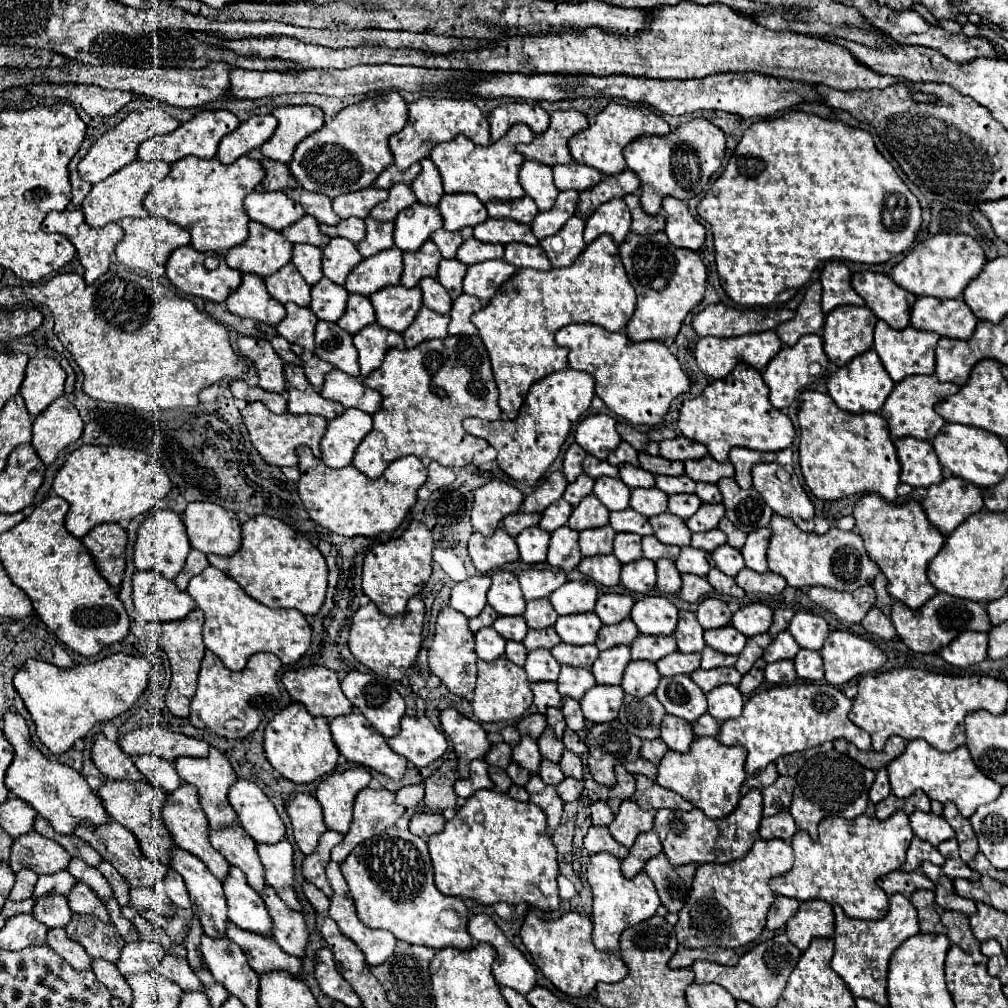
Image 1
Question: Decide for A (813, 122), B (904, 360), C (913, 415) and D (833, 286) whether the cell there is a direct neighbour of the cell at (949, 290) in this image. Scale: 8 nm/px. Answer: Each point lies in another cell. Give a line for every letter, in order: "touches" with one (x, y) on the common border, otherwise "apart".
A: touches (910, 248)
B: apart
C: apart
D: apart

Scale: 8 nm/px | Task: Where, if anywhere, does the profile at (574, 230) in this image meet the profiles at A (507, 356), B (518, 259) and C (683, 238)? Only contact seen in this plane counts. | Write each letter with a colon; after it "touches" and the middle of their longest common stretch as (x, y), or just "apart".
A: touches (572, 262)
B: touches (546, 255)
C: apart

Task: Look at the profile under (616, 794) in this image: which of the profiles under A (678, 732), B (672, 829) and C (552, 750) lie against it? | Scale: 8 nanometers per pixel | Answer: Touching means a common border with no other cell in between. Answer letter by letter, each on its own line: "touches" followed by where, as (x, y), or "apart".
A: apart
B: apart
C: apart

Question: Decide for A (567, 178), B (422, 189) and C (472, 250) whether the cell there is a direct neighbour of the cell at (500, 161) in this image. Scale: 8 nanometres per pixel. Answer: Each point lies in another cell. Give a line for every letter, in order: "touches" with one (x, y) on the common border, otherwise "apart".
A: apart
B: touches (440, 174)
C: apart

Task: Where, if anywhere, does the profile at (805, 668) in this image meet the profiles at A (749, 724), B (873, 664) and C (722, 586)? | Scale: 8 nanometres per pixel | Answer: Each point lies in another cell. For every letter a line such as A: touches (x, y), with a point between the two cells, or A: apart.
A: touches (815, 681)
B: touches (823, 665)
C: apart

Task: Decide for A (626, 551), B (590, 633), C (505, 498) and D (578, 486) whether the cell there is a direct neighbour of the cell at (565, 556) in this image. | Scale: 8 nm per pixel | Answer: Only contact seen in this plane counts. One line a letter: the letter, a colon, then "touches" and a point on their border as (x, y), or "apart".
A: apart
B: apart
C: apart
D: apart

